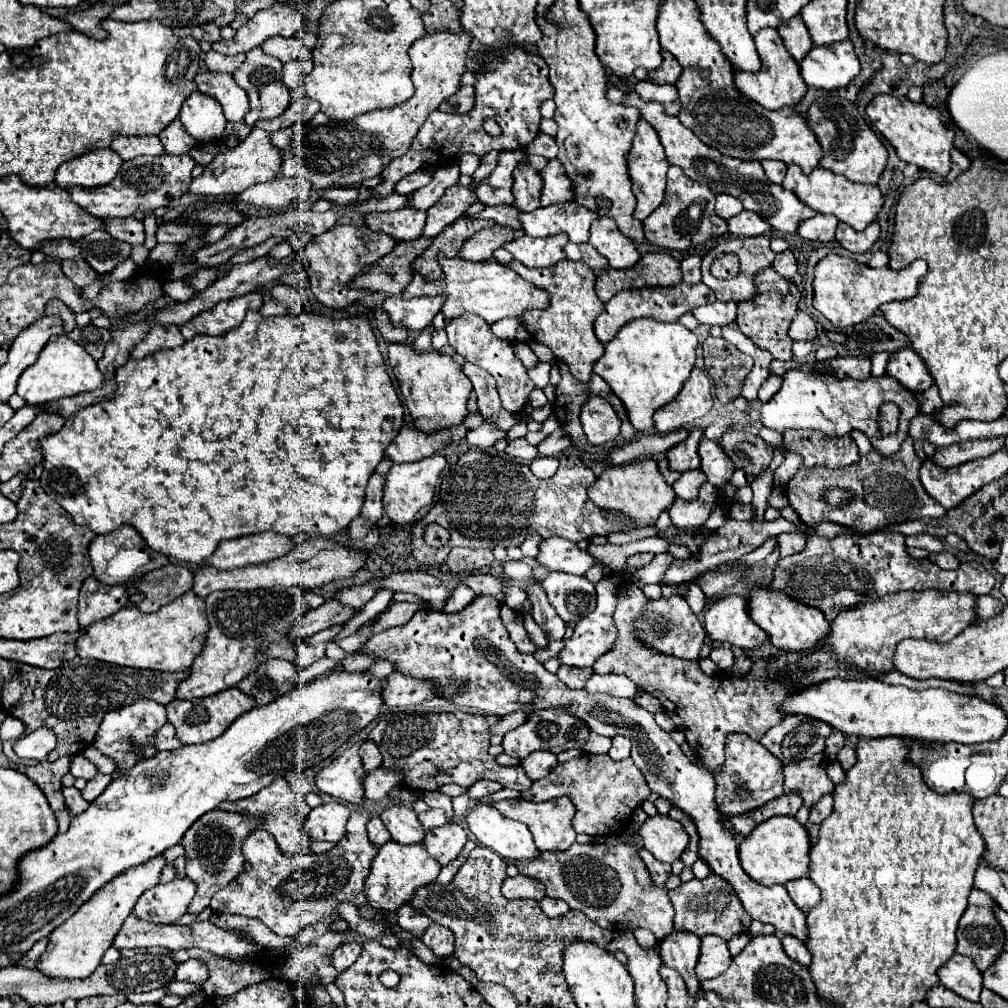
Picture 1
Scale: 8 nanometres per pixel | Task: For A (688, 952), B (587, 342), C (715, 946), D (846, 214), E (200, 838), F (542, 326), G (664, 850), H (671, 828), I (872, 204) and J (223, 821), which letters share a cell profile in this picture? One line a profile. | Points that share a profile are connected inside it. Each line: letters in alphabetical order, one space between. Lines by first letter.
A
B F
C
D I
E J
G H

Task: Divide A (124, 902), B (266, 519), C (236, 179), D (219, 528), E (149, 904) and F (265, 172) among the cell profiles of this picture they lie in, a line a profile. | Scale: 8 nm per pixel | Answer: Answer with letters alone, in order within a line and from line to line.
A
B D
C F
E

